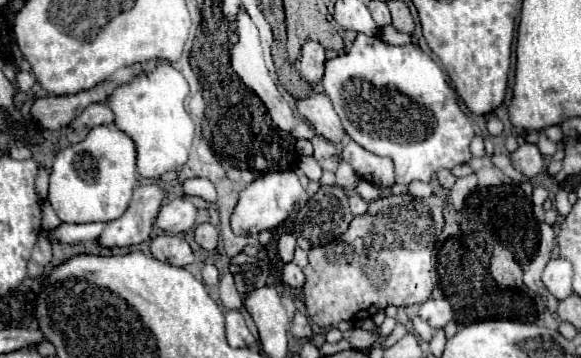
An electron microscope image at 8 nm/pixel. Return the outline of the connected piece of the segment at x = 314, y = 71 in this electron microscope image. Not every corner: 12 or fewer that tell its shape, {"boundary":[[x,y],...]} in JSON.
{"boundary":[[317,41],[303,45],[299,71],[305,81],[323,79],[325,49]]}

